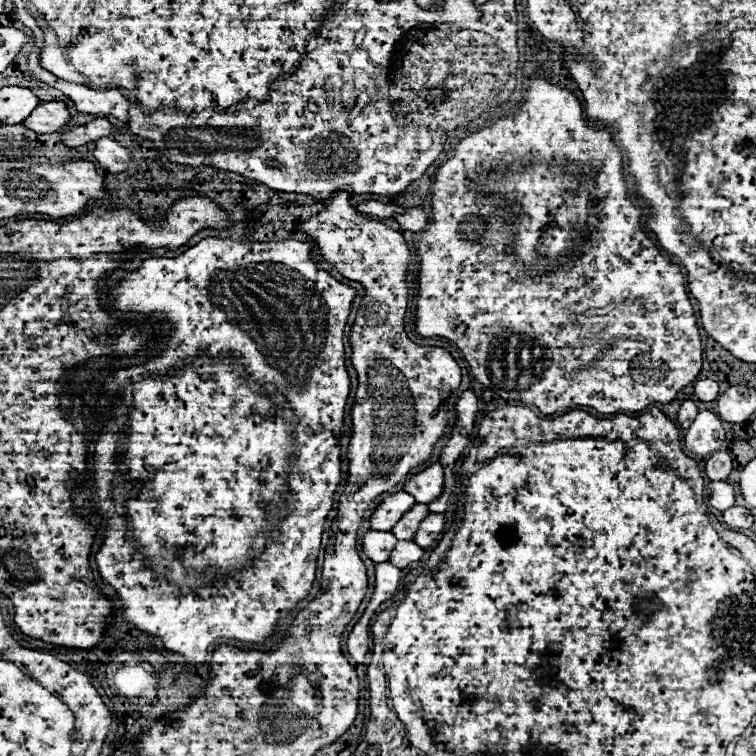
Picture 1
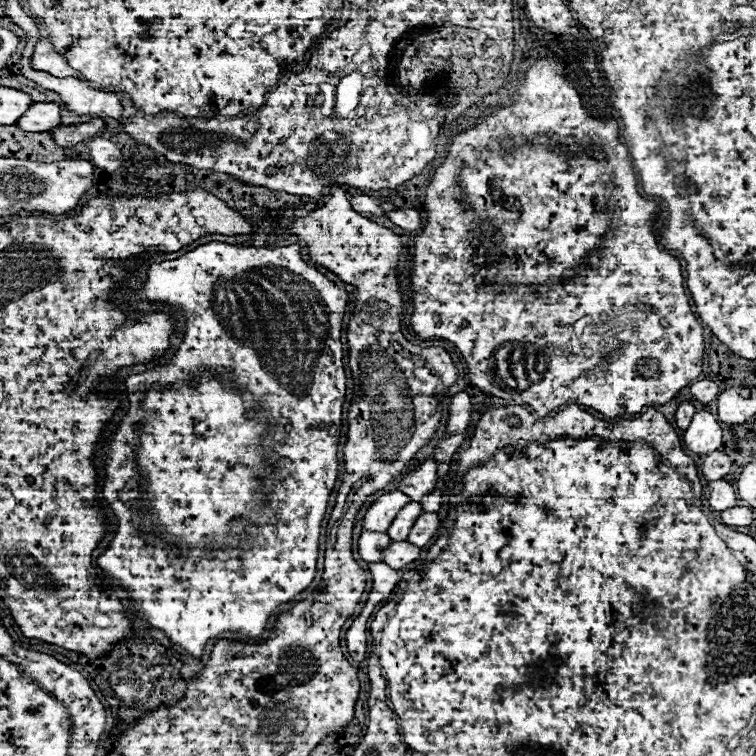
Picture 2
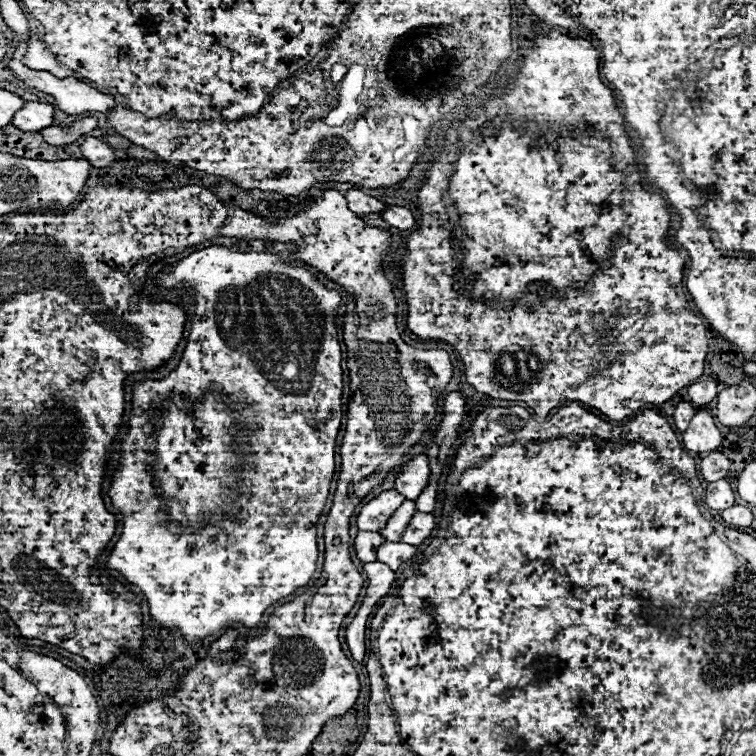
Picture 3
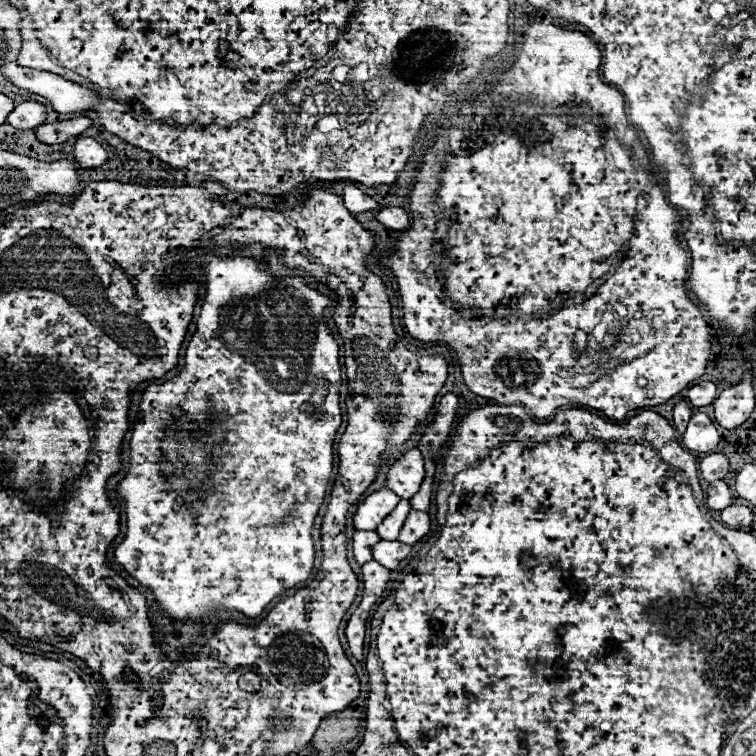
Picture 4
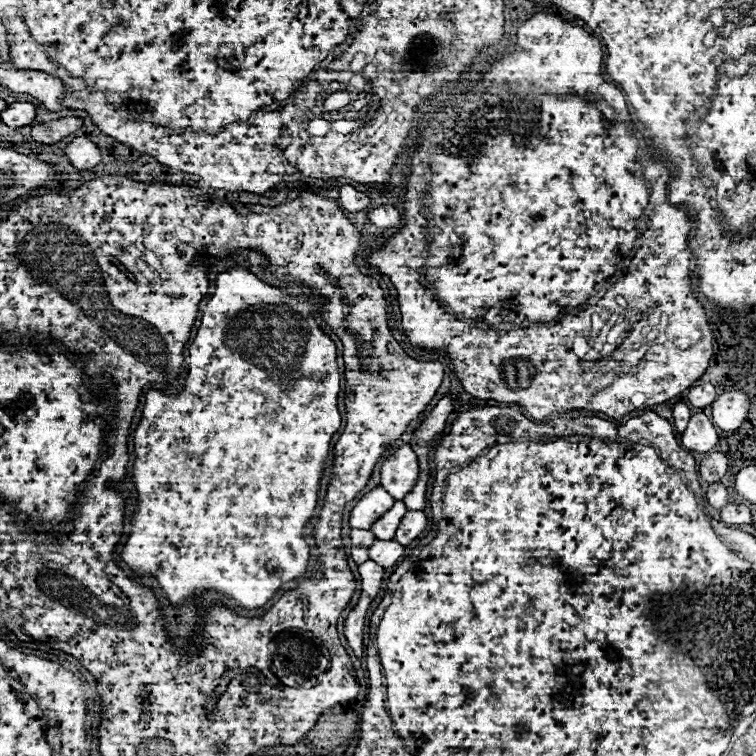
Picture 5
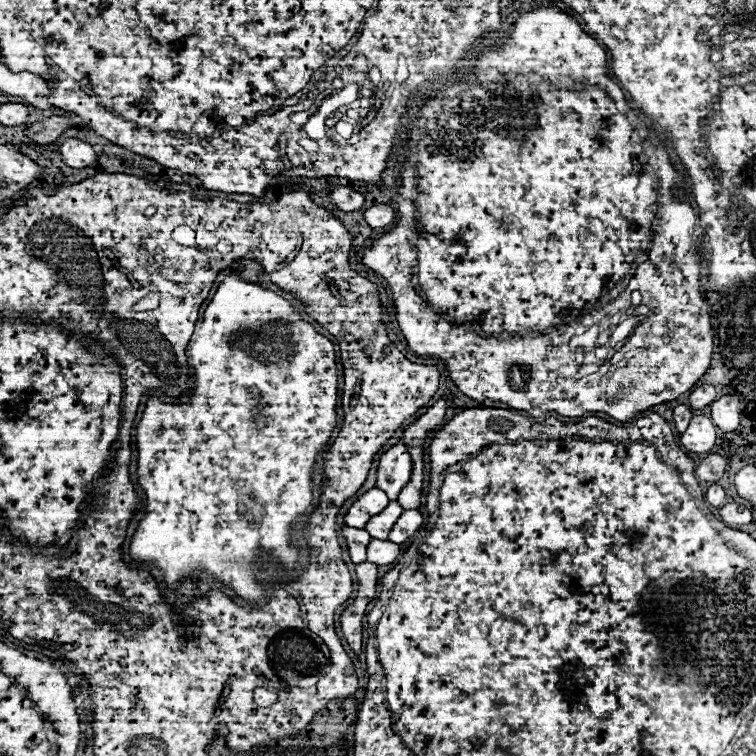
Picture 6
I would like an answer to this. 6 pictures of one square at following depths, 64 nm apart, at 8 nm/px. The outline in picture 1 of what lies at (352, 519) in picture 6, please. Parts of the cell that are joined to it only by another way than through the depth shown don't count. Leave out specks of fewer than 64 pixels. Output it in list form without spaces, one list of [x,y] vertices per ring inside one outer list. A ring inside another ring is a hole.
[[[396,492],[390,494],[372,514],[370,518],[370,528],[372,530],[380,530],[380,532],[390,532],[396,522],[416,504],[414,496],[410,496],[408,492]]]

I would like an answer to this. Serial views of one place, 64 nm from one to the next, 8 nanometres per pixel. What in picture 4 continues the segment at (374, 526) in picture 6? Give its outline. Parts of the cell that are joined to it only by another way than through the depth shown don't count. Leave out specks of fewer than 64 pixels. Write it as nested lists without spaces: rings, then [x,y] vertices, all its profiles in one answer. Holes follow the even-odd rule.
[[[402,500],[396,508],[394,508],[394,512],[390,514],[390,518],[386,518],[384,520],[384,524],[376,530],[378,534],[380,534],[380,538],[388,538],[388,540],[396,540],[398,538],[398,534],[400,534],[400,530],[402,530],[402,526],[404,526],[404,522],[406,522],[406,518],[408,518],[408,514],[410,514],[410,502],[408,500]]]

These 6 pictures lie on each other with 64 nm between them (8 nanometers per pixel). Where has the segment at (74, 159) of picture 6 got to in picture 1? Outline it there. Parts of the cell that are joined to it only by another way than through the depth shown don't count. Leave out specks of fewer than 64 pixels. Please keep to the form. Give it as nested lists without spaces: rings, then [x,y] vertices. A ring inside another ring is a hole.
[[[100,138],[96,142],[96,150],[94,150],[94,156],[96,160],[100,162],[100,166],[108,172],[126,172],[130,162],[132,162],[132,156],[130,156],[130,150],[120,146],[120,142],[112,140],[112,138]]]

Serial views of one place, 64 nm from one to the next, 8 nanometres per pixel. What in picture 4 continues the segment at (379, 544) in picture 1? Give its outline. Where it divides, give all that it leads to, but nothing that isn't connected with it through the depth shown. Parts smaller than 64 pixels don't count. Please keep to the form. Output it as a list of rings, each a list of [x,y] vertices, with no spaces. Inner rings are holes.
[[[354,532],[352,544],[354,544],[354,556],[358,564],[366,564],[372,560],[370,548],[380,542],[380,536],[376,532]]]

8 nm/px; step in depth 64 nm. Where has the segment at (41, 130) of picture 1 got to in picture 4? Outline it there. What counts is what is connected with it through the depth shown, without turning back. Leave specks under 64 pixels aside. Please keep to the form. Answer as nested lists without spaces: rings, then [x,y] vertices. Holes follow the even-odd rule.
[[[22,102],[8,114],[6,122],[18,130],[34,130],[46,124],[46,106],[40,102]]]

